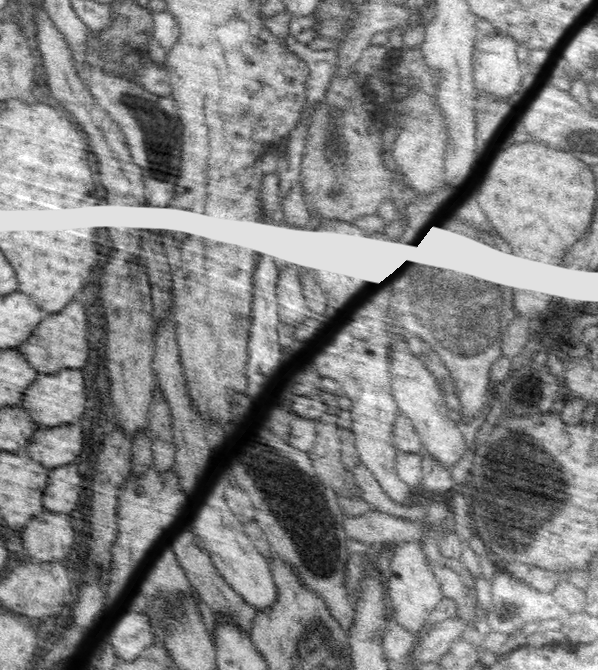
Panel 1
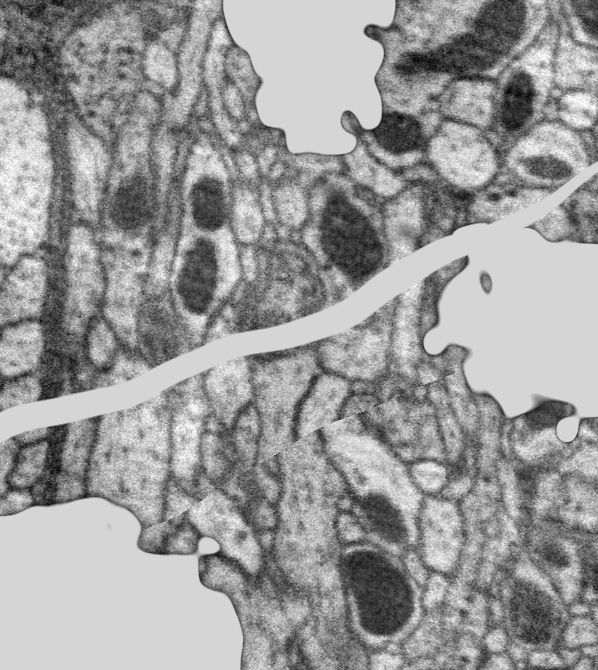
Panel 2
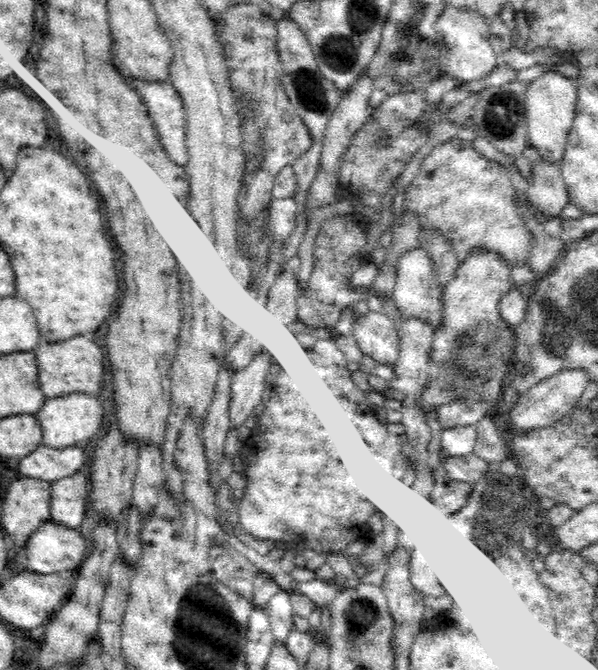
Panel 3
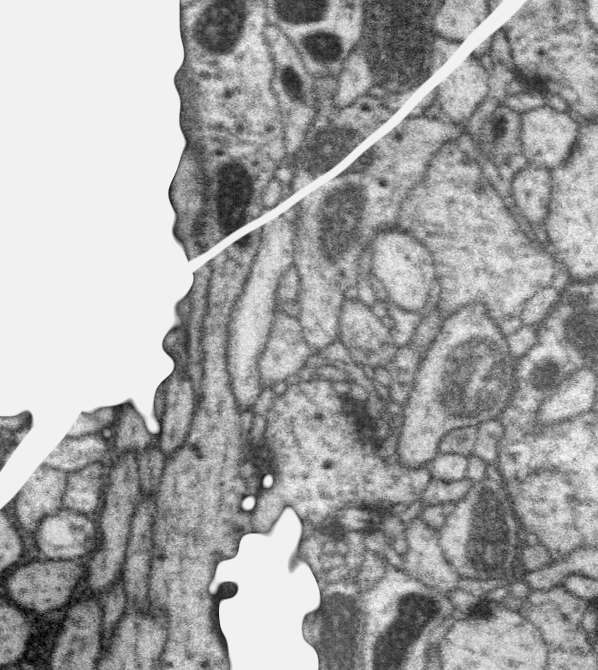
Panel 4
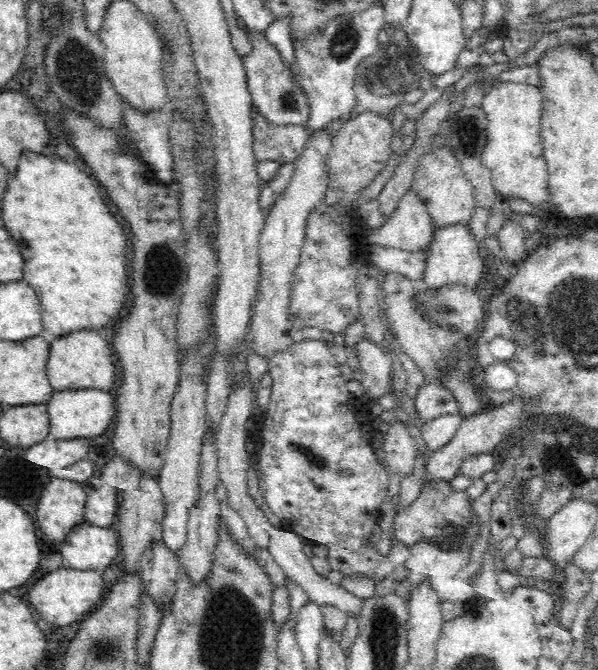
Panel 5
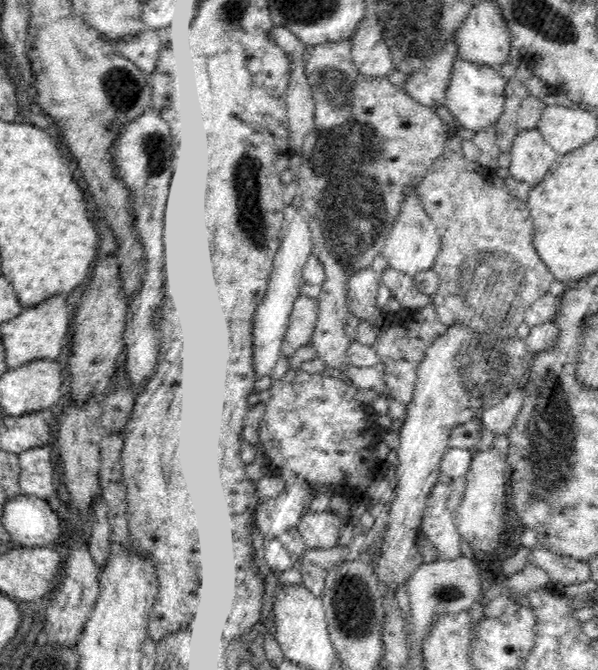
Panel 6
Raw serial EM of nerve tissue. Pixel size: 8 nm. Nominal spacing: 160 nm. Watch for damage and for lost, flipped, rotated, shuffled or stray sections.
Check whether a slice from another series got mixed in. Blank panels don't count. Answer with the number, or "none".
none

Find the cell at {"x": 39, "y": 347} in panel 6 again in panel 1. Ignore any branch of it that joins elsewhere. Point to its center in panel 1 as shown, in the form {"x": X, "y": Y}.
{"x": 59, "y": 343}

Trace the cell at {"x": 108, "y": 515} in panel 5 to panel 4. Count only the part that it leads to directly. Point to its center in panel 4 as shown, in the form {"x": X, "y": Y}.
{"x": 82, "y": 495}

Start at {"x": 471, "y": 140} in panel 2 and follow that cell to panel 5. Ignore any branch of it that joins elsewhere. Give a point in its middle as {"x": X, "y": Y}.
{"x": 435, "y": 25}

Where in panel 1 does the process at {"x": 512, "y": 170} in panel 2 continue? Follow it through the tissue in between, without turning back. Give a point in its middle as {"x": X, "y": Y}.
{"x": 551, "y": 115}

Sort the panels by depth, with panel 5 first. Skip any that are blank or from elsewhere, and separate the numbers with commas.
5, 3, 4, 6, 1, 2

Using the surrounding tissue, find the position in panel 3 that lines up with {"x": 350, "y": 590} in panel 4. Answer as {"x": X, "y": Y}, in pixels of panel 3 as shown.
{"x": 333, "y": 602}

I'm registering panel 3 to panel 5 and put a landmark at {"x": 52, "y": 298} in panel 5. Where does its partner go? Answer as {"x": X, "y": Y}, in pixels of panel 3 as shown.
{"x": 50, "y": 316}

